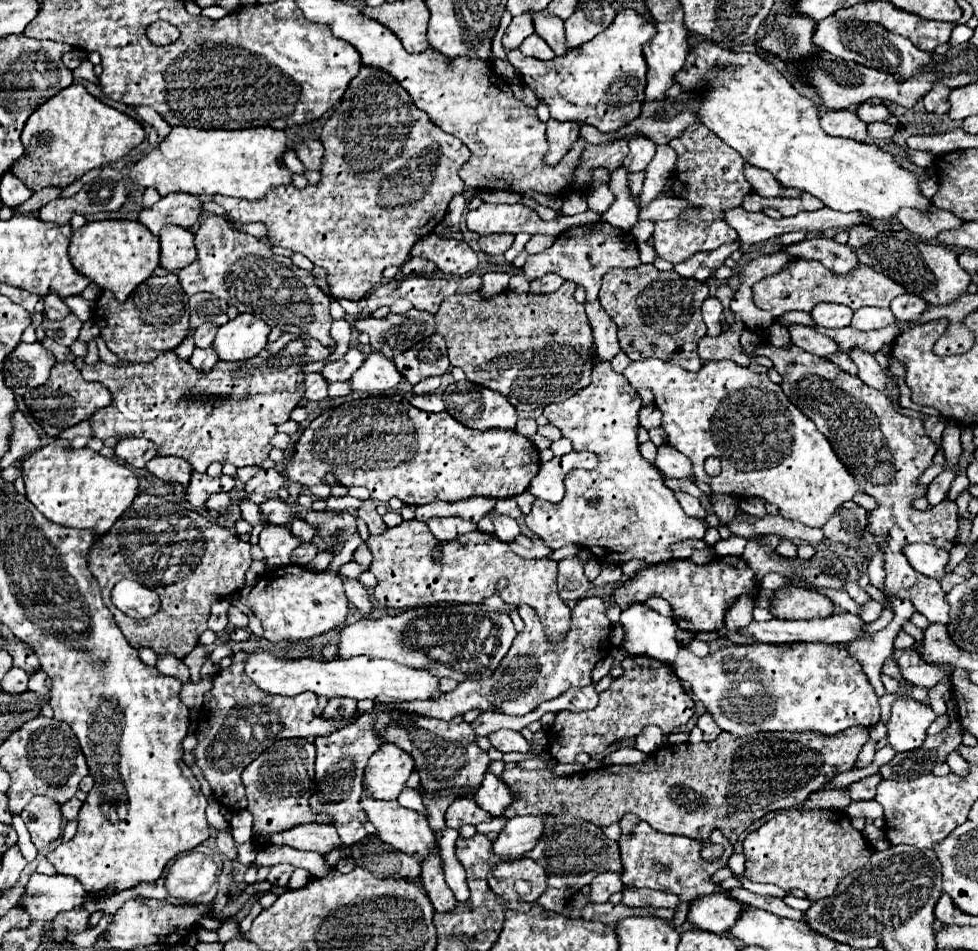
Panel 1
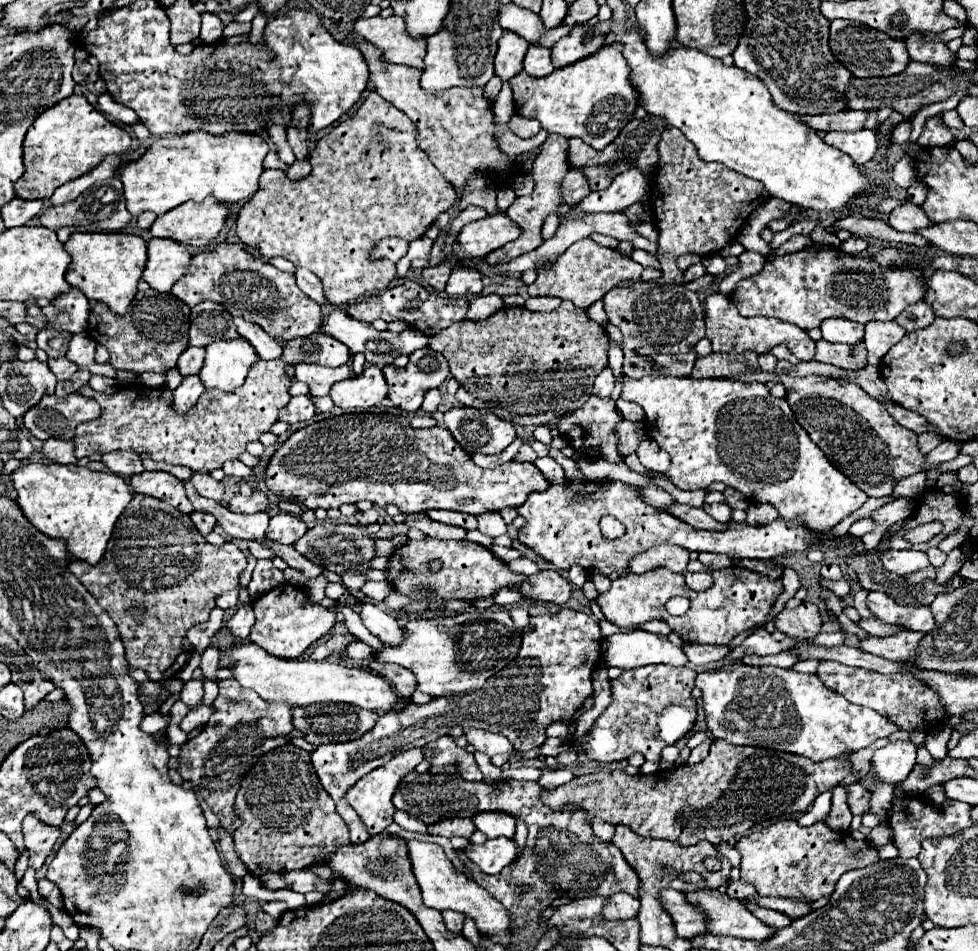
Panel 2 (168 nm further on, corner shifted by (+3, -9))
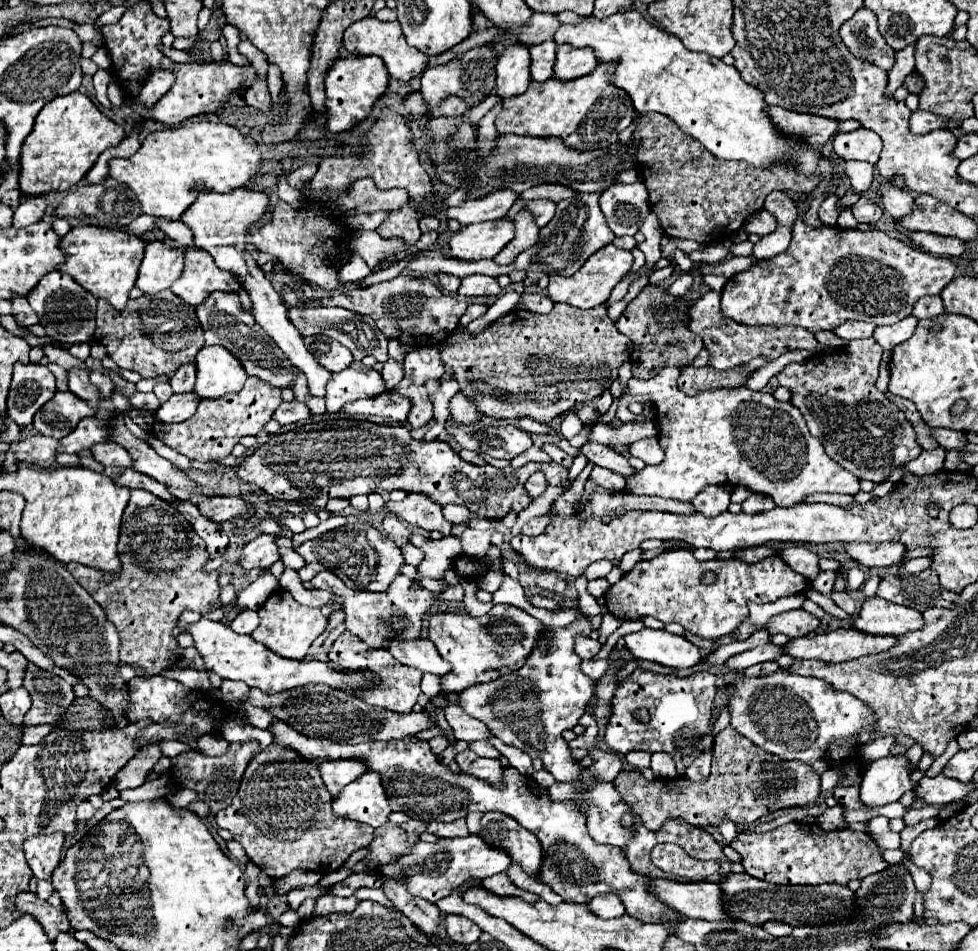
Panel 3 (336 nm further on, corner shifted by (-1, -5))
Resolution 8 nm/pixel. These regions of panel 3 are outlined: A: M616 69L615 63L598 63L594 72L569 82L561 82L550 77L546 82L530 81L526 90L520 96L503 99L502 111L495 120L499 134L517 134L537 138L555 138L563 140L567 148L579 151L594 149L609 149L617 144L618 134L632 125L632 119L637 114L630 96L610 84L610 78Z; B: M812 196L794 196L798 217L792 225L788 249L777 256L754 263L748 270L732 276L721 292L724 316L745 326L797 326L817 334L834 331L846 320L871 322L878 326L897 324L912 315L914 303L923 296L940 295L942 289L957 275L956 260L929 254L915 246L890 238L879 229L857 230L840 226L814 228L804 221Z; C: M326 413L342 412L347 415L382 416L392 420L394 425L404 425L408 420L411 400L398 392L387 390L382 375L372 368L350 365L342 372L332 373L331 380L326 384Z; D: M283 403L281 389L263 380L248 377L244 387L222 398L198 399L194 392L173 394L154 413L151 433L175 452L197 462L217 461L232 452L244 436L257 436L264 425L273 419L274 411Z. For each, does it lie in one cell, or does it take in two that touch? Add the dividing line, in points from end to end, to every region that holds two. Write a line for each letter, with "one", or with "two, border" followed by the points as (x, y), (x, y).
A: one
B: one
C: two, border (387, 390), (379, 395), (353, 399), (346, 402), (338, 410)
D: two, border (200, 400), (195, 411), (183, 421), (173, 423), (155, 421)

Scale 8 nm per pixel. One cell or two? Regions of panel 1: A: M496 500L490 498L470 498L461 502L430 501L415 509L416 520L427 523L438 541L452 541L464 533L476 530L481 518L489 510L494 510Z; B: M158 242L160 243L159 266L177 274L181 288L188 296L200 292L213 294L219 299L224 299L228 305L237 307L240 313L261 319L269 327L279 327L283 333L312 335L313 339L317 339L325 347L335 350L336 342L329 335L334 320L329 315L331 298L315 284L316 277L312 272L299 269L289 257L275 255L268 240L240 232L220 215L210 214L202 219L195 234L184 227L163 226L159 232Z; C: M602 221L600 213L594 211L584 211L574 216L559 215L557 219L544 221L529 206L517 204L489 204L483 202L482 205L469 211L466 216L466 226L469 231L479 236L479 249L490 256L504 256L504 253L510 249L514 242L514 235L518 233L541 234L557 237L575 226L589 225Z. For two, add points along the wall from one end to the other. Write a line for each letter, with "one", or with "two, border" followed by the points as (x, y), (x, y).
A: two, border (426, 522), (431, 517), (436, 516), (457, 516), (472, 521), (475, 524)
B: two, border (194, 234), (195, 259), (176, 273)
C: two, border (513, 235), (511, 233), (494, 233), (479, 236)

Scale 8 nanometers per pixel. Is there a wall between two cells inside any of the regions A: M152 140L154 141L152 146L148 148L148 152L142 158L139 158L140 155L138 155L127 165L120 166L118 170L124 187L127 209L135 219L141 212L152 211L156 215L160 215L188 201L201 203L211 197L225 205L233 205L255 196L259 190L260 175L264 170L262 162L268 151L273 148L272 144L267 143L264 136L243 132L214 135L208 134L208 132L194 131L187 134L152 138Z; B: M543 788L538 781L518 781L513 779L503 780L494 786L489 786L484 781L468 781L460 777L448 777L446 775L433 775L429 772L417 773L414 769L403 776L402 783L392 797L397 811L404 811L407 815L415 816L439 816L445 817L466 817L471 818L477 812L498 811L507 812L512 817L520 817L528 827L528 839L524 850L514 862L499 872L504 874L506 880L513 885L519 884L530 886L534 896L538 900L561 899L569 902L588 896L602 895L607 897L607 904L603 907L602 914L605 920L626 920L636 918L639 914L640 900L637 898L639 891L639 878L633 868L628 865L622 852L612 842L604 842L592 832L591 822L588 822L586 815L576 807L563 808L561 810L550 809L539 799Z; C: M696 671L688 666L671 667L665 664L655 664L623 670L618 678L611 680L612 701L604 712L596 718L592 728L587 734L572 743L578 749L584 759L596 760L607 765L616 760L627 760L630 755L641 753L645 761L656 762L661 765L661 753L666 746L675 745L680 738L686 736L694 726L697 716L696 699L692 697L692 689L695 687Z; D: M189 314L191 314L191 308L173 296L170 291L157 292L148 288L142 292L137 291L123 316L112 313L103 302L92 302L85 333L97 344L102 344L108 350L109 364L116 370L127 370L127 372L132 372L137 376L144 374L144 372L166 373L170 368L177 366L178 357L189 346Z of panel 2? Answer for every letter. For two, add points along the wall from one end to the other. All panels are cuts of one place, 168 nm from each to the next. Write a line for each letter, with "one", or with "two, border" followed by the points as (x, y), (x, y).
A: one
B: two, border (607, 897), (617, 892), (629, 893), (636, 897)
C: one
D: one

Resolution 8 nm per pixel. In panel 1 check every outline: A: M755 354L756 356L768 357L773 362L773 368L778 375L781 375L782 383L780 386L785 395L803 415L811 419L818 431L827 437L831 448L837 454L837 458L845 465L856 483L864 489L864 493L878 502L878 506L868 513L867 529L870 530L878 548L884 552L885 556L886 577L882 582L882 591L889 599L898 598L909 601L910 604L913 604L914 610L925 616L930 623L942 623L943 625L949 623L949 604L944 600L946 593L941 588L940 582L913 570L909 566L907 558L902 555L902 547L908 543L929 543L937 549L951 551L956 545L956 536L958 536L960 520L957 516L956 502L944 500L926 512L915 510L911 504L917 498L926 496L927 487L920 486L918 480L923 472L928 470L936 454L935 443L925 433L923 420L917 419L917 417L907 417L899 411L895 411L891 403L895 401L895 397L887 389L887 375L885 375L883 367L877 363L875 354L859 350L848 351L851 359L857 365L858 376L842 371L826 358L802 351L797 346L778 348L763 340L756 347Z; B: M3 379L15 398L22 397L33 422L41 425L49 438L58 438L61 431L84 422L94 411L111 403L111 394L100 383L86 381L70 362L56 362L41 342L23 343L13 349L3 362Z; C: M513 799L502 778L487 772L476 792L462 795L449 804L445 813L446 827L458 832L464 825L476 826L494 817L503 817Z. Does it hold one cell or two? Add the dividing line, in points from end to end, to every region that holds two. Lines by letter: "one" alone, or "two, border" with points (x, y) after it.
A: two, border (858, 375), (863, 382), (878, 390), (890, 402)
B: two, border (55, 361), (46, 381), (41, 386), (29, 388), (23, 394), (23, 397)
C: two, border (471, 794), (473, 800), (493, 817)

